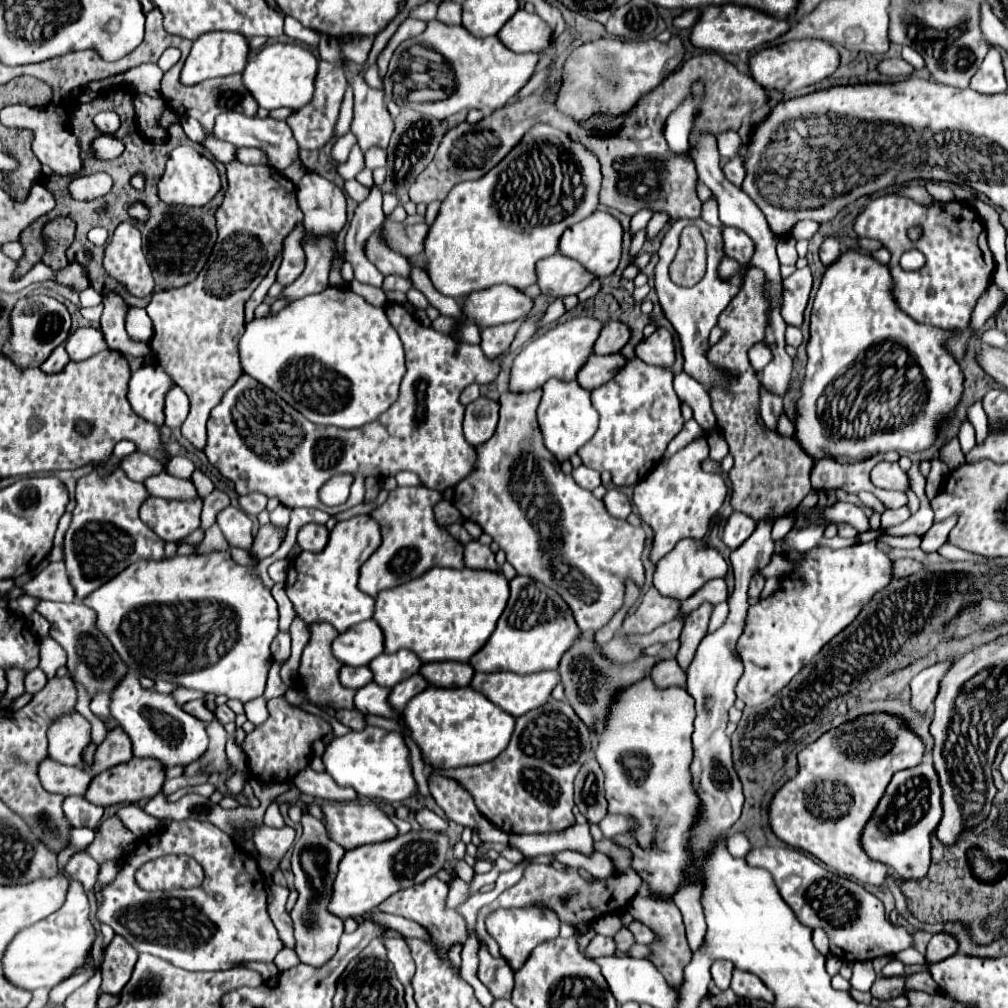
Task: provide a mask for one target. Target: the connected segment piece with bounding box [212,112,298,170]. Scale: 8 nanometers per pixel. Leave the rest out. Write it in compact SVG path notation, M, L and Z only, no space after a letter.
M224 112L220 116L216 116L212 134L218 140L226 140L234 146L254 146L254 148L262 148L268 154L268 164L276 170L288 168L294 160L298 160L298 144L292 136L290 126L284 120L274 120L270 116L266 118L258 118L258 116L246 116L246 114L238 114L238 112Z

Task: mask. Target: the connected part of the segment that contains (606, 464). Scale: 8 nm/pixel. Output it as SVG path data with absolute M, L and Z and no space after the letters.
M628 360L612 380L592 390L592 406L600 414L600 426L578 450L582 464L598 472L608 470L616 486L640 482L662 460L666 446L684 426L672 378L668 368L652 368L644 362Z

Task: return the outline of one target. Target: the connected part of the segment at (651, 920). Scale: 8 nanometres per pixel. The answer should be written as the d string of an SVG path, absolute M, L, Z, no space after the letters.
M634 896L630 900L630 908L628 912L634 916L634 920L644 922L646 926L650 926L656 934L658 934L658 942L650 944L652 948L652 956L650 960L656 964L656 968L662 972L662 976L666 978L666 982L670 982L670 986L678 986L682 982L682 972L684 966L690 962L690 948L686 942L686 934L684 934L684 922L682 922L682 914L680 910L674 906L674 902L656 902L650 898L640 898Z

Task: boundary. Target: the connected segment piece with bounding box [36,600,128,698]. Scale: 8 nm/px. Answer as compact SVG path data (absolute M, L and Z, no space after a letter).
M80 600L74 602L40 602L36 610L50 622L50 636L64 648L68 662L68 674L76 682L80 682L88 696L94 698L98 692L112 694L114 688L122 682L122 678L128 674L128 666L122 662L106 634L102 634L96 628L96 614L88 606L84 606Z

